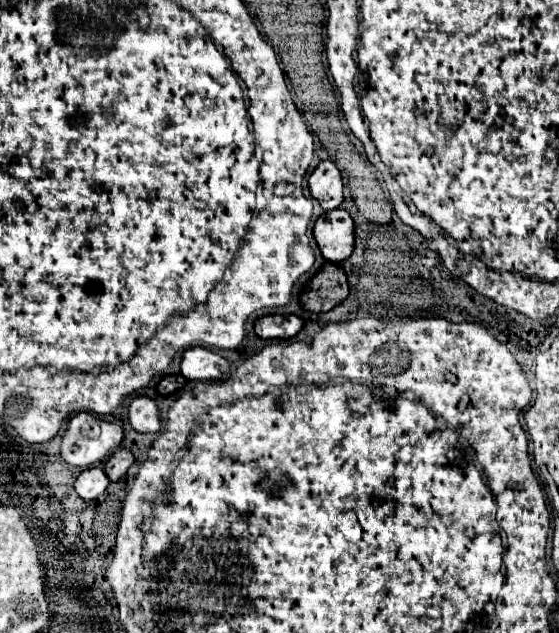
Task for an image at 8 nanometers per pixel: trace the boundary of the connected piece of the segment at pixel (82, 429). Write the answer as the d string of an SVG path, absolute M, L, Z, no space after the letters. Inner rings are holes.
M76 413L62 437L60 457L72 467L90 467L110 457L122 443L124 429L118 423L98 419L92 413Z

